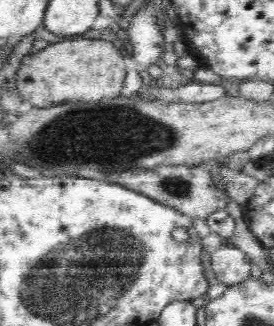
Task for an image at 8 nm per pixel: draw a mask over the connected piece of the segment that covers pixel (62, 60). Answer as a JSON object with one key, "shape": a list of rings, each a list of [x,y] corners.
{"shape":[[[89,38],[35,46],[35,52],[16,63],[19,64],[16,72],[17,92],[22,100],[43,108],[51,104],[63,104],[69,100],[99,102],[103,98],[119,97],[127,75],[124,57],[120,46]]]}

